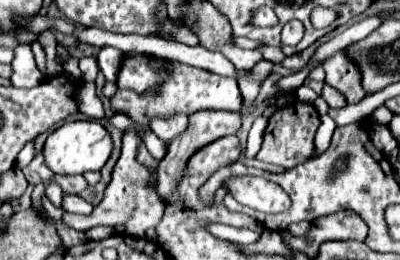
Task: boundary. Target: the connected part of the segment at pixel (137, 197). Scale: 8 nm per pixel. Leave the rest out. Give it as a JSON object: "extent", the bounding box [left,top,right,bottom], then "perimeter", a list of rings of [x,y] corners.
{"extent":[62,131,164,237],"perimeter":[[[126,131],[122,139],[122,155],[114,167],[112,181],[106,187],[102,203],[90,213],[90,215],[74,215],[64,213],[62,223],[76,231],[88,231],[96,225],[126,225],[126,233],[134,237],[144,237],[146,229],[152,229],[160,223],[160,217],[164,213],[164,203],[158,199],[156,191],[150,187],[150,171],[136,161],[136,151],[140,145],[140,137],[134,131]]]}

